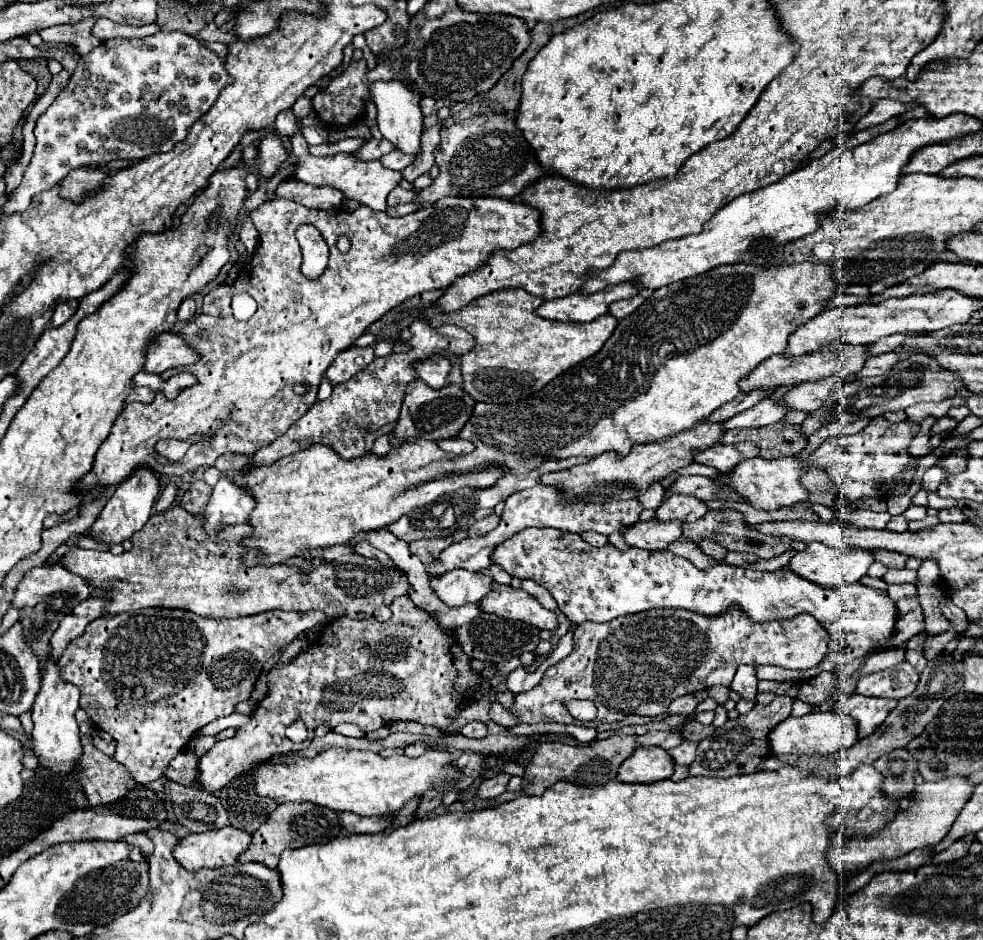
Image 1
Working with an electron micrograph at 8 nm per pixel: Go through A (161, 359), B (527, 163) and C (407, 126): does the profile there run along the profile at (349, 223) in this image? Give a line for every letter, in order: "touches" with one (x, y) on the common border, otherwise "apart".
A: touches (188, 364)
B: touches (468, 196)
C: apart

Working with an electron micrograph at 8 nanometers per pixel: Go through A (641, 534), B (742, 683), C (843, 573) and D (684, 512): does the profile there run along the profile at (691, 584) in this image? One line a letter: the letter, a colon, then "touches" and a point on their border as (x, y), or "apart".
A: touches (648, 549)
B: touches (755, 674)
C: touches (817, 583)
D: apart

